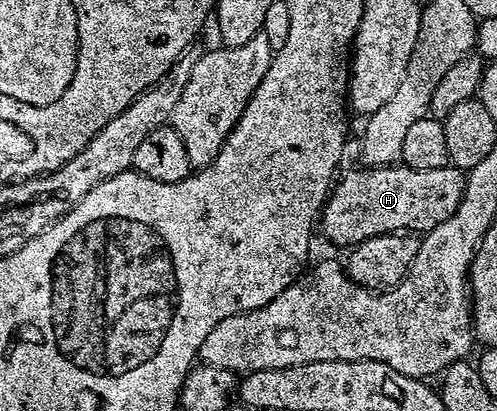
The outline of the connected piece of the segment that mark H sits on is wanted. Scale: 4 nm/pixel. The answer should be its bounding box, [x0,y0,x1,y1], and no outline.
[319,164,466,248]

